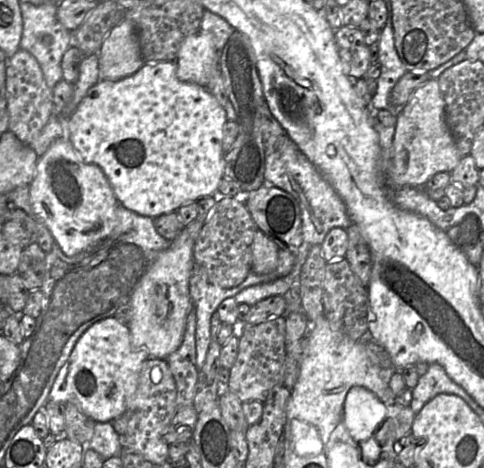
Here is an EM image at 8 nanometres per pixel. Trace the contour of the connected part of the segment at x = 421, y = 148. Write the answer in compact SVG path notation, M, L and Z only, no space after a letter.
M430 79L414 92L397 115L387 186L391 183L398 188L424 188L434 175L451 173L461 158L446 121L445 103L438 80Z

